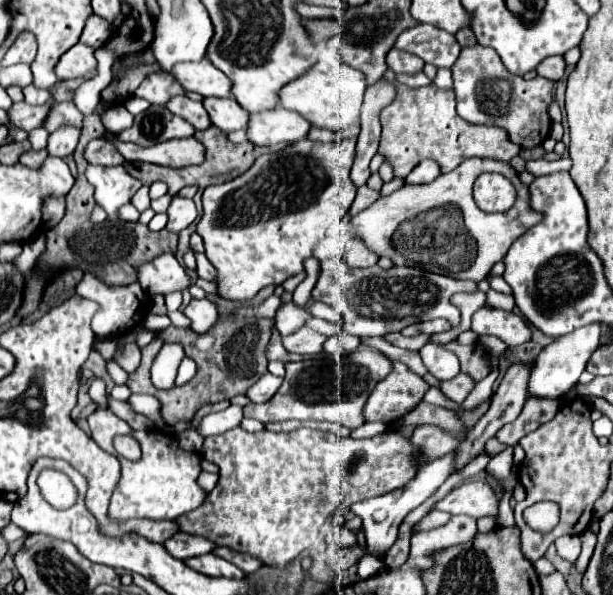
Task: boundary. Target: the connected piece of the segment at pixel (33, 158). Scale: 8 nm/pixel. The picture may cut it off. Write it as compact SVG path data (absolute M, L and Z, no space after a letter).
M29 149L27 153L21 155L19 161L23 165L27 165L27 167L37 167L37 165L41 165L45 161L45 157L47 157L47 149Z

